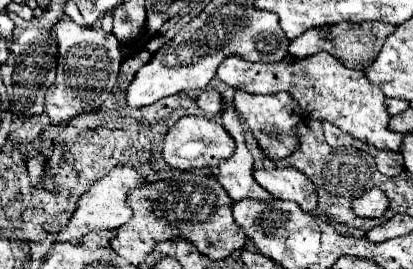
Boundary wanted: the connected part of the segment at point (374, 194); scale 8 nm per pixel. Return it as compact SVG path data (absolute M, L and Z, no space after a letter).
M371 188L363 192L361 200L355 198L351 202L351 210L359 218L381 218L387 212L387 208L389 208L389 198L379 188Z

